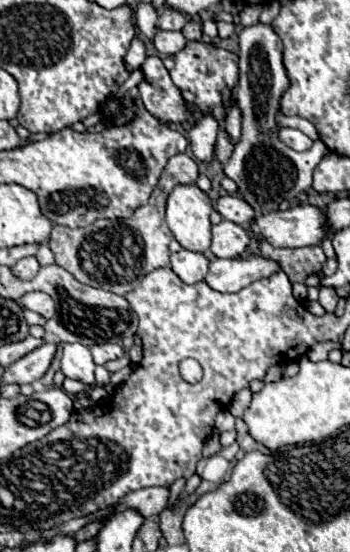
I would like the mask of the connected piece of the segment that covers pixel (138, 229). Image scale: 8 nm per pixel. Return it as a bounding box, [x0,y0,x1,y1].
[49,153,199,295]

